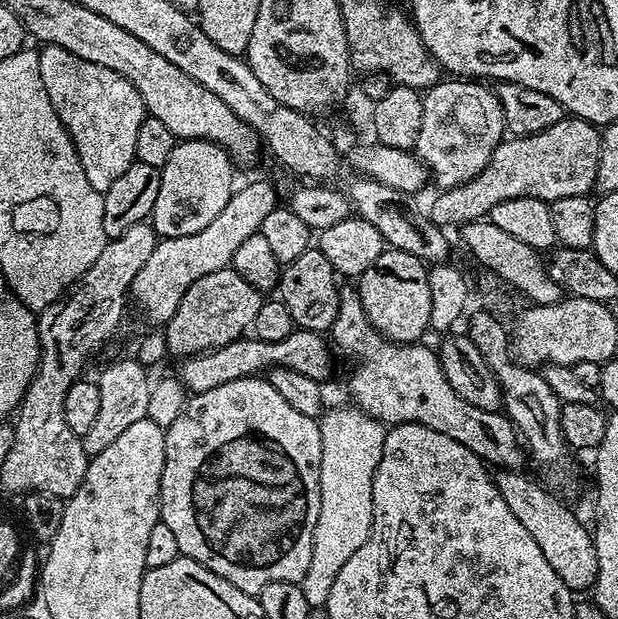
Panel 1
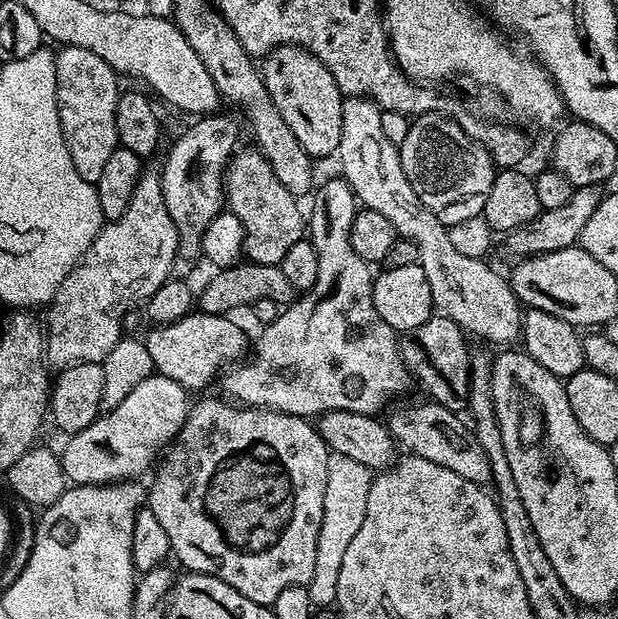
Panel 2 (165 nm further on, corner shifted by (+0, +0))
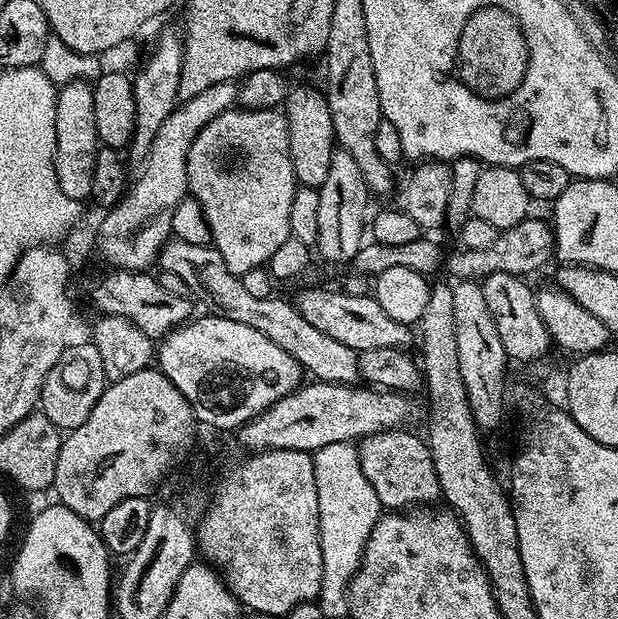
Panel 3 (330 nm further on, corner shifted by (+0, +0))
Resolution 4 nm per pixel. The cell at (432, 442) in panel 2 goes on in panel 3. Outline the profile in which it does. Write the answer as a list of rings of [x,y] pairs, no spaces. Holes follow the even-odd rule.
[[[169,239],[158,257],[158,268],[160,272],[169,272],[182,278],[193,297],[208,296],[219,315],[234,322],[242,322],[242,326],[250,326],[258,330],[258,334],[266,334],[266,338],[270,338],[274,346],[282,346],[282,350],[286,350],[297,360],[307,375],[308,372],[312,375],[309,377],[326,384],[356,384],[361,379],[358,353],[353,348],[310,326],[310,322],[306,322],[306,318],[298,314],[291,299],[283,300],[280,294],[274,294],[270,298],[253,298],[246,286],[242,286],[240,277],[229,270],[212,244],[194,246],[190,242]]]

